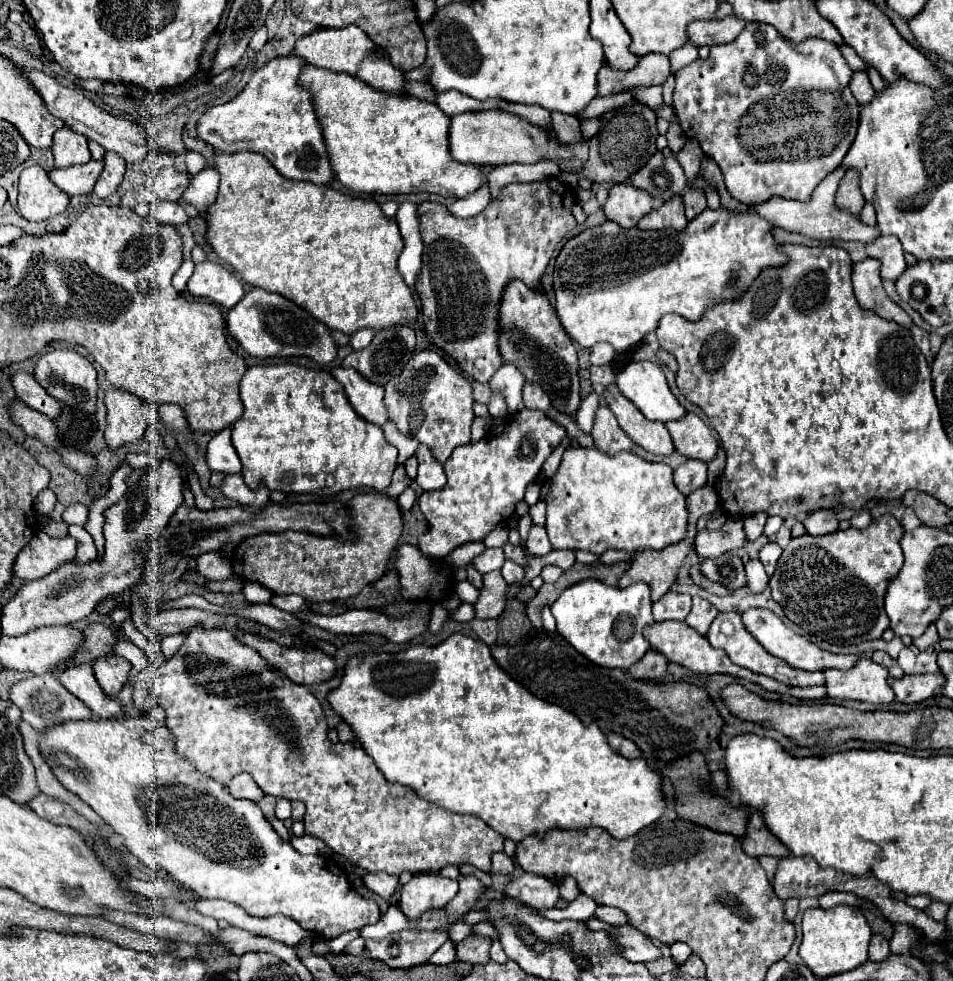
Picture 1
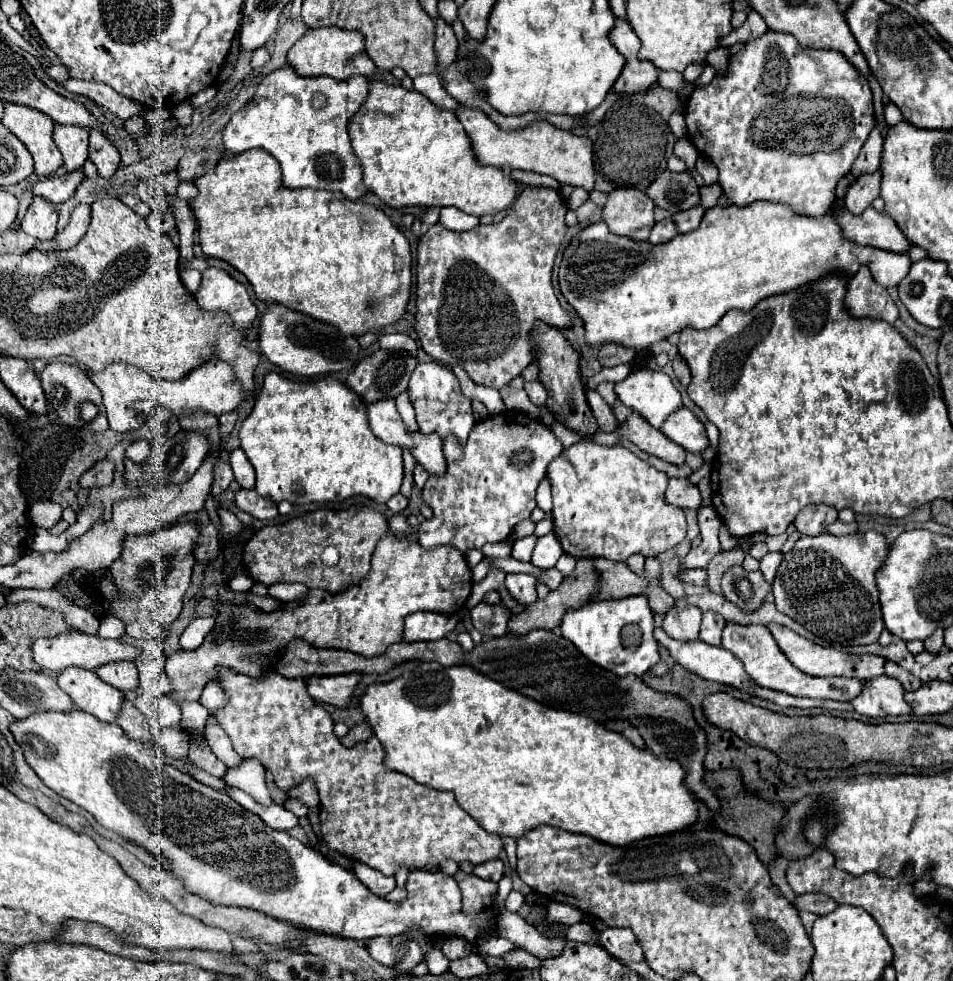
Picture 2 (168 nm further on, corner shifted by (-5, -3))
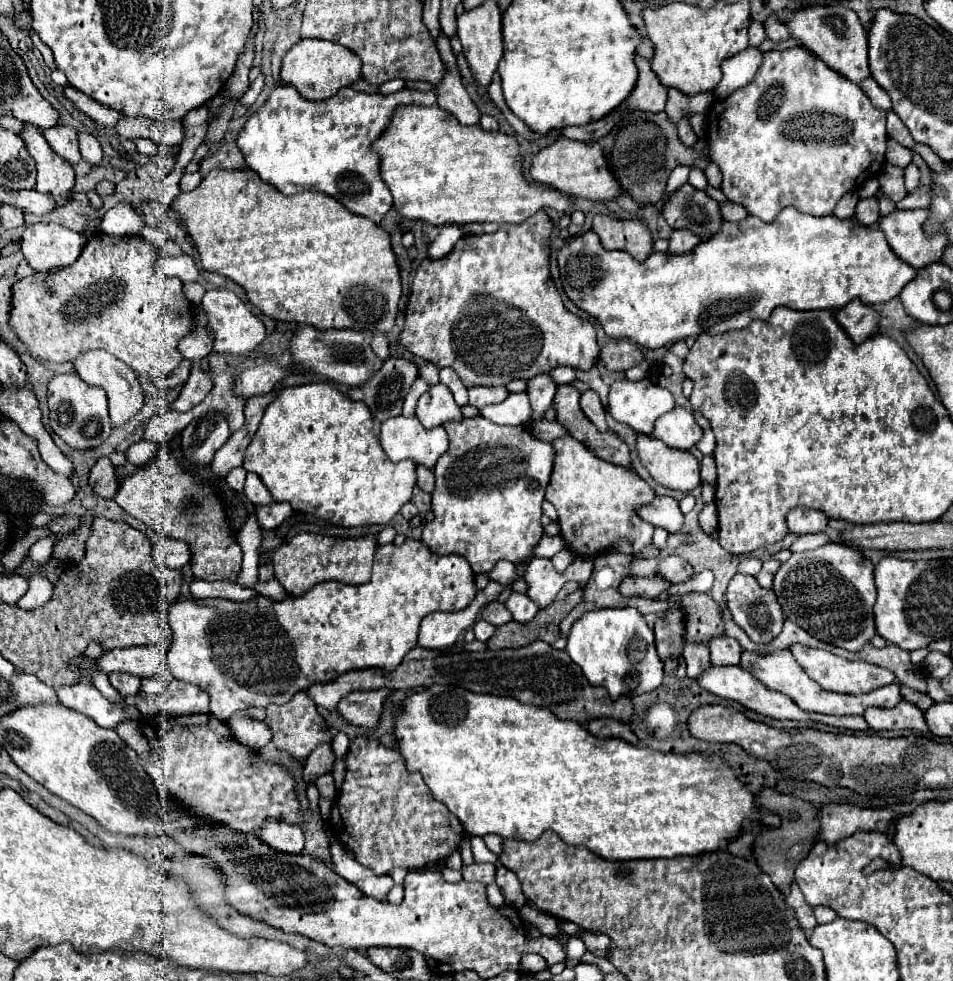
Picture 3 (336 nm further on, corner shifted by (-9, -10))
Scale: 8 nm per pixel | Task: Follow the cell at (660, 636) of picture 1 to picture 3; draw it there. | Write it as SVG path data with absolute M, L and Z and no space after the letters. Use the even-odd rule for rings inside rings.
M711 666L703 676L699 676L699 686L705 688L707 692L727 698L727 700L735 700L741 706L745 706L747 710L753 710L757 714L775 718L775 720L815 720L821 724L829 724L835 728L847 728L847 730L867 730L867 722L863 716L843 716L843 718L835 718L835 716L825 716L825 714L815 714L815 712L803 712L799 710L799 706L795 706L795 702L791 702L791 698L787 698L785 694L779 694L775 690L767 690L767 686L763 686L763 682L759 682L751 672L743 670L741 666Z

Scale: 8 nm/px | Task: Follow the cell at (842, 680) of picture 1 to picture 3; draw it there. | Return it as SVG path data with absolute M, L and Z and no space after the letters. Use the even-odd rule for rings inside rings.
M901 702L895 708L871 708L865 712L865 720L871 730L915 730L927 734L927 722L923 712L909 702Z

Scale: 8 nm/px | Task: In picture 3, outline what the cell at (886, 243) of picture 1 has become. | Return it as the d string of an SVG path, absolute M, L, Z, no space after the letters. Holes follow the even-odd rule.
M795 208L781 210L771 224L757 216L747 216L747 220L741 222L725 222L719 234L701 242L693 252L681 256L653 252L645 262L637 262L627 252L605 250L597 234L587 230L565 242L557 252L557 264L569 300L595 316L607 336L627 338L649 350L699 336L701 332L723 334L727 330L745 328L753 320L767 320L777 306L793 310L839 310L853 298L859 298L863 304L887 302L899 296L905 284L917 276L917 270L891 250L881 230L869 230L855 218L817 218Z

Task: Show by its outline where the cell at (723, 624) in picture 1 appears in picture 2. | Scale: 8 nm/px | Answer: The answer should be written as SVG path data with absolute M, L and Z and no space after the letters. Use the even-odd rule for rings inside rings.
M729 621L723 629L723 649L729 649L735 657L741 659L745 671L751 675L755 683L767 689L785 691L797 697L811 697L811 699L835 699L835 701L851 701L861 691L859 679L843 679L843 677L813 677L789 663L789 659L781 653L775 645L775 639L763 625L739 625Z

